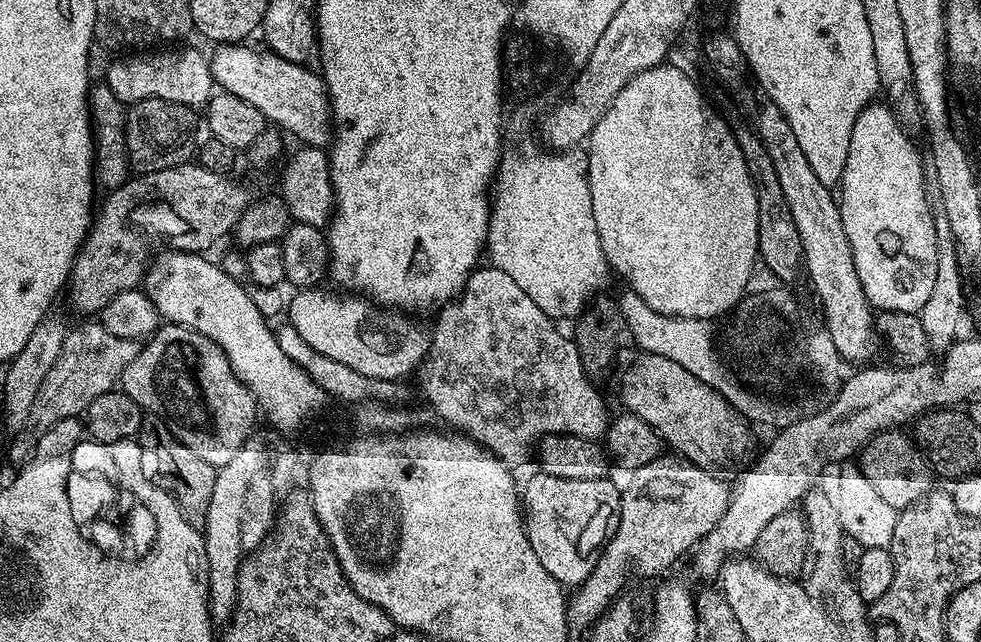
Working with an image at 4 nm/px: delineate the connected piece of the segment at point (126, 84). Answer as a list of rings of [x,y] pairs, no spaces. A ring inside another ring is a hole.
[[[192,48],[156,51],[160,50],[130,52],[110,63],[105,81],[121,103],[133,104],[148,97],[161,97],[191,108],[205,107],[214,91],[211,63],[207,55]]]

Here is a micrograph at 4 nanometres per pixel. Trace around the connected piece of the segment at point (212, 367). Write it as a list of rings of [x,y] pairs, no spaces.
[[[165,323],[157,328],[151,336],[147,337],[146,343],[140,349],[140,353],[124,368],[118,384],[125,394],[130,398],[134,398],[134,402],[138,402],[138,406],[143,408],[145,413],[158,417],[171,430],[174,438],[178,438],[178,442],[182,442],[182,446],[190,446],[190,450],[194,450],[194,454],[198,454],[198,458],[203,458],[205,462],[210,462],[215,468],[226,466],[226,462],[230,462],[230,458],[234,458],[234,454],[238,454],[238,450],[253,435],[252,423],[256,420],[256,412],[258,416],[258,405],[252,396],[251,390],[237,378],[226,358],[226,354],[213,340],[198,334],[194,330],[184,328],[180,324]]]

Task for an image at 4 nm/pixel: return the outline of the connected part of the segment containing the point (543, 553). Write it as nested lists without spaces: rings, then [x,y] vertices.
[[[537,471],[536,476],[532,476],[528,480],[528,485],[523,485],[522,488],[522,523],[524,526],[524,533],[528,535],[530,546],[534,546],[534,554],[538,554],[538,562],[542,562],[542,566],[546,566],[546,570],[554,577],[562,586],[579,586],[583,584],[584,579],[588,577],[594,570],[594,566],[600,557],[600,551],[608,543],[610,535],[609,529],[604,528],[588,528],[591,524],[600,524],[603,520],[608,522],[615,521],[620,510],[620,498],[622,495],[621,489],[616,489],[616,484],[612,478],[605,478],[603,480],[583,480],[582,478],[556,478],[554,474],[546,474],[545,472]]]

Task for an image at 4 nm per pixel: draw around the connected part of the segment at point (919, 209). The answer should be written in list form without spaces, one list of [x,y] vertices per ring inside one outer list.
[[[873,102],[863,108],[854,122],[849,154],[838,183],[840,217],[850,242],[854,270],[858,270],[858,282],[862,282],[868,303],[876,310],[919,313],[934,289],[935,275],[938,274],[935,222],[924,180],[926,164],[920,161],[919,150],[904,133],[897,113],[887,103],[880,103]]]

